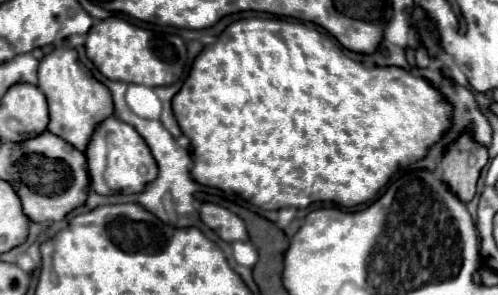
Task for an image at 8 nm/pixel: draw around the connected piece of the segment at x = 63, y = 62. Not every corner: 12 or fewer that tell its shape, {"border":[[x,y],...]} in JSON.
{"border":[[66,44],[42,58],[48,132],[80,152],[112,94]]}

